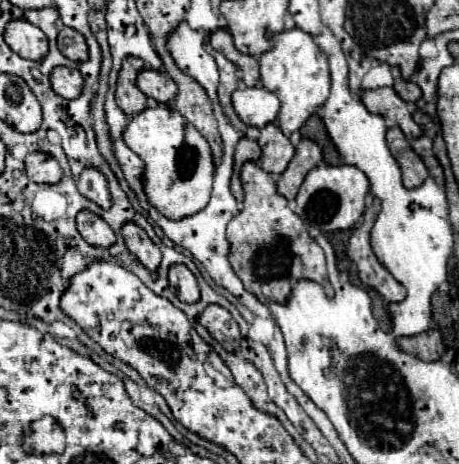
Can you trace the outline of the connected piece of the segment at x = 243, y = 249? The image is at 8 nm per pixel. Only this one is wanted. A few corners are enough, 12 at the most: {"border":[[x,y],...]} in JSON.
{"border":[[241,170],[229,262],[259,302],[325,288],[321,246],[271,174]]}

